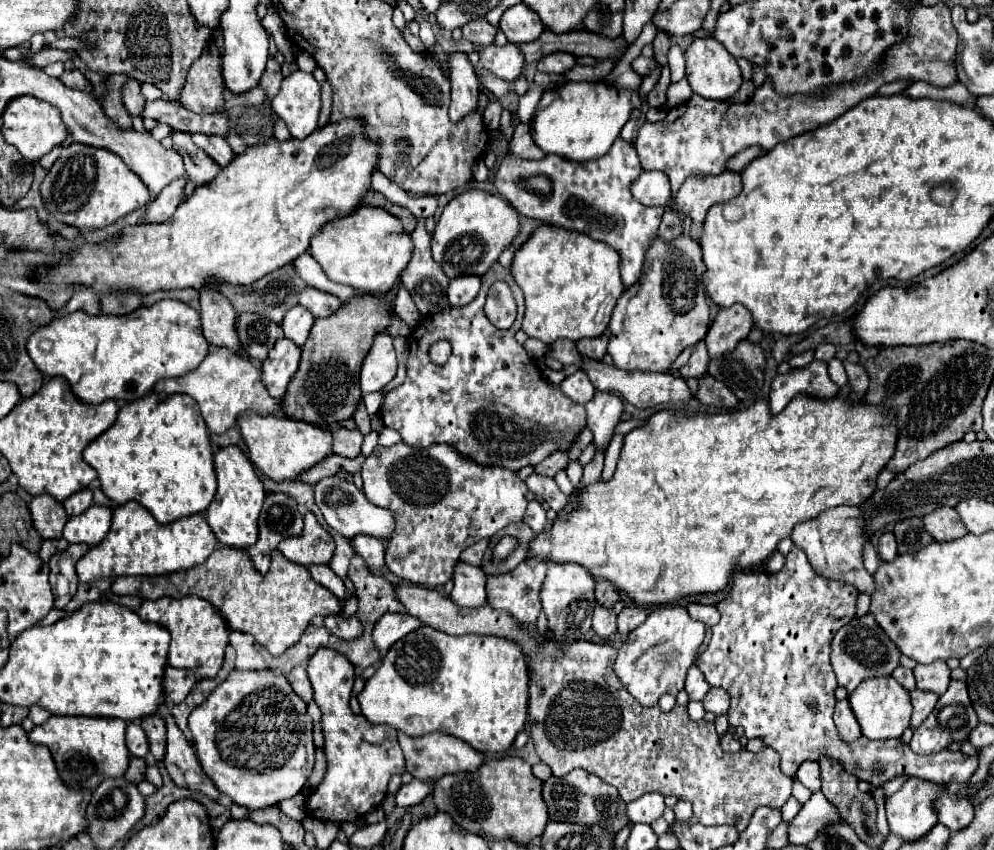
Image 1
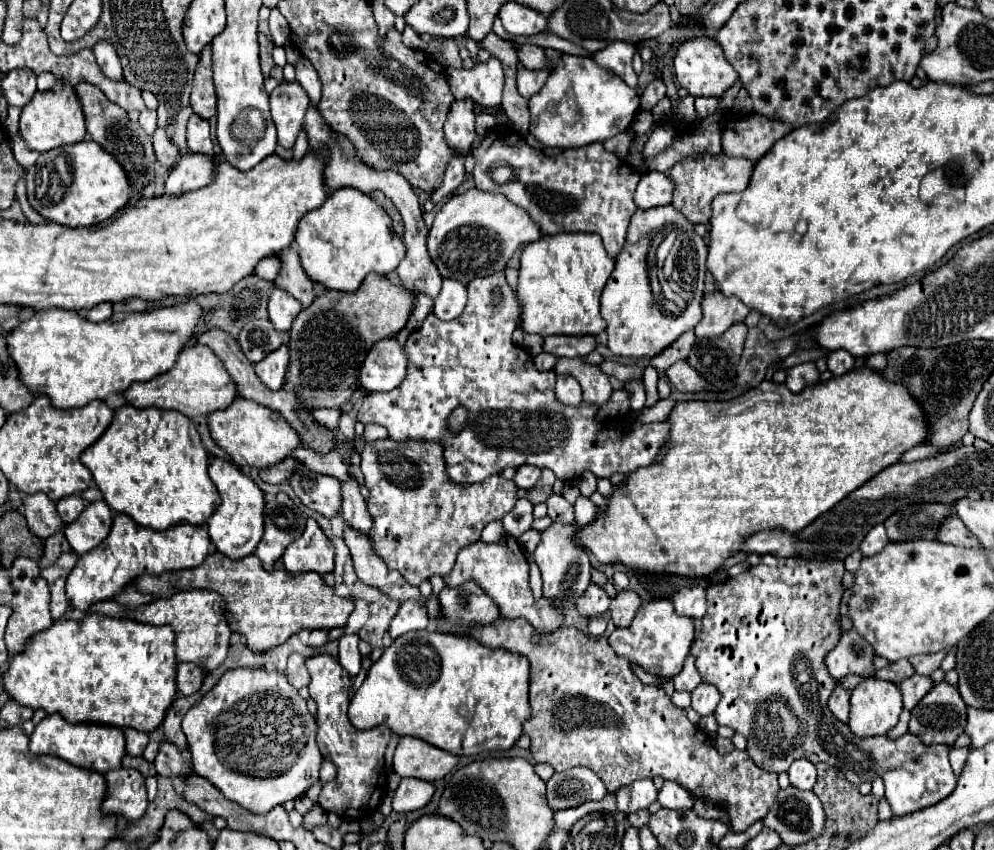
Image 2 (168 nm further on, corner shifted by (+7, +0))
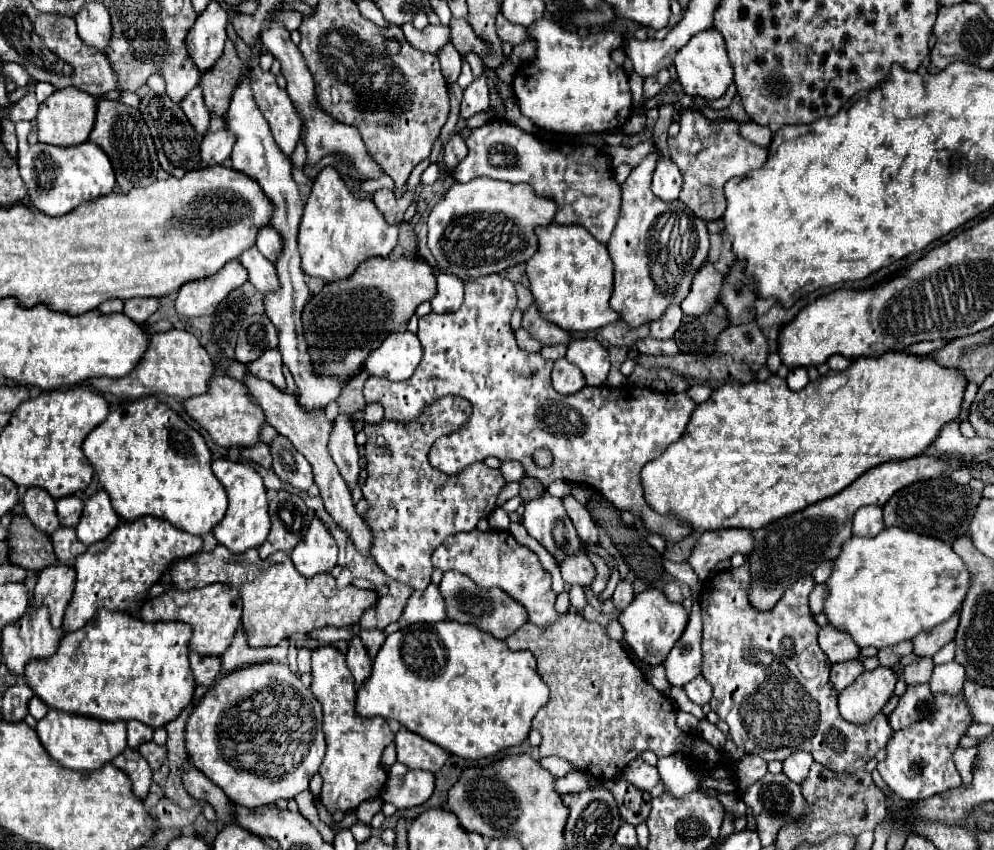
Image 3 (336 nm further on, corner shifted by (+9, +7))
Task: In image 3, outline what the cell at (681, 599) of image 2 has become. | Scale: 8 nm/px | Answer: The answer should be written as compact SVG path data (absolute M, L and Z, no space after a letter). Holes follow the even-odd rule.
M668 582L668 584L664 586L664 594L666 594L666 598L668 598L670 602L676 602L676 604L682 604L682 600L684 600L682 588L680 588L676 582Z

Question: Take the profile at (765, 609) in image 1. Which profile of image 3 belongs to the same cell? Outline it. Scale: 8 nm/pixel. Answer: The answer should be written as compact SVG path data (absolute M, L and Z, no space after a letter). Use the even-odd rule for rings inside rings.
M742 564L740 568L730 568L716 572L704 580L700 594L702 606L702 676L712 684L714 696L710 708L730 726L732 740L744 748L748 754L756 754L766 762L786 760L794 750L804 750L814 756L814 760L834 772L856 772L864 768L868 760L876 756L878 750L886 748L894 730L888 722L888 716L878 714L874 722L868 724L850 724L846 722L836 704L836 694L830 690L830 660L818 646L820 626L814 620L814 614L808 606L808 596L814 590L816 582L812 576L804 576L794 582L784 596L776 602L772 610L760 612L750 604L748 590L752 584L750 566Z

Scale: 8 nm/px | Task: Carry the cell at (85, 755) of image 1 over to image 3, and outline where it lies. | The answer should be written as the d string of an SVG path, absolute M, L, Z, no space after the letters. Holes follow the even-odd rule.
M48 710L48 714L38 720L36 734L50 754L50 758L72 770L96 770L114 760L126 750L126 722L94 722L94 718L78 718L72 714L62 714L60 710Z

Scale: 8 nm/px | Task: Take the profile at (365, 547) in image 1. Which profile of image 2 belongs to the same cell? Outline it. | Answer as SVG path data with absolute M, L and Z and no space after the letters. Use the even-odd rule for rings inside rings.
M348 473L348 481L342 481L342 493L344 493L344 505L342 505L342 517L348 525L352 525L354 529L362 531L362 533L370 533L372 527L372 519L366 511L366 501L360 495L358 489L358 481L354 479L352 473Z

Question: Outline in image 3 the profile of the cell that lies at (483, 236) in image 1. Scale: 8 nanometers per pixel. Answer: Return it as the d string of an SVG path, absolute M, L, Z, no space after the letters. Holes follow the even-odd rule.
M484 176L468 184L456 182L428 216L428 248L440 270L466 282L526 262L536 248L534 228L550 224L554 214L554 202L536 196L526 184L510 184Z

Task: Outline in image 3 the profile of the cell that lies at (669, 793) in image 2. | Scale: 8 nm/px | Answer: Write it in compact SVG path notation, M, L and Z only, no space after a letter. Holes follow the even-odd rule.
M660 758L658 760L658 772L660 780L664 784L664 792L672 798L682 798L688 792L694 792L700 788L696 772L690 768L690 764L684 758Z

